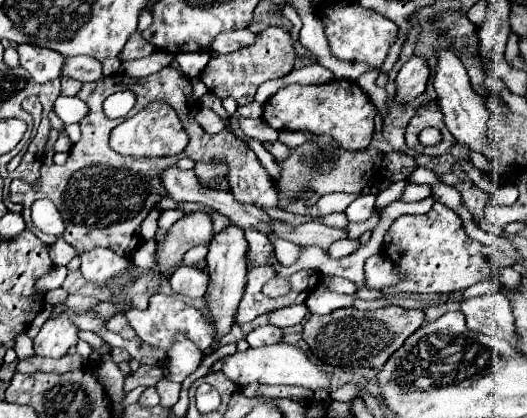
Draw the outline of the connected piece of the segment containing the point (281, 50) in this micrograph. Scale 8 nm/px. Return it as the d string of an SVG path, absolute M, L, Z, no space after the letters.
M268 27L256 35L256 41L252 45L242 47L228 55L212 55L200 79L216 97L220 99L234 97L238 105L246 105L254 101L254 93L264 81L280 79L288 75L294 67L294 59L296 59L296 53L292 47L290 33L284 31L282 27Z

